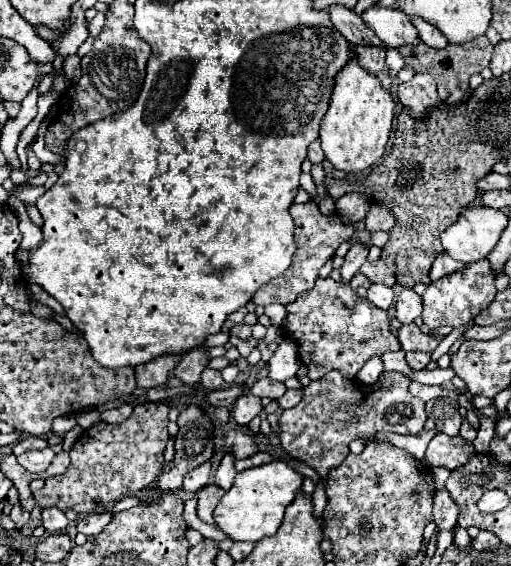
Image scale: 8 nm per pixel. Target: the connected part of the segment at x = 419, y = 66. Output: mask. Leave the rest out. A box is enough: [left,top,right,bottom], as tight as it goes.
[399,36,493,106]

